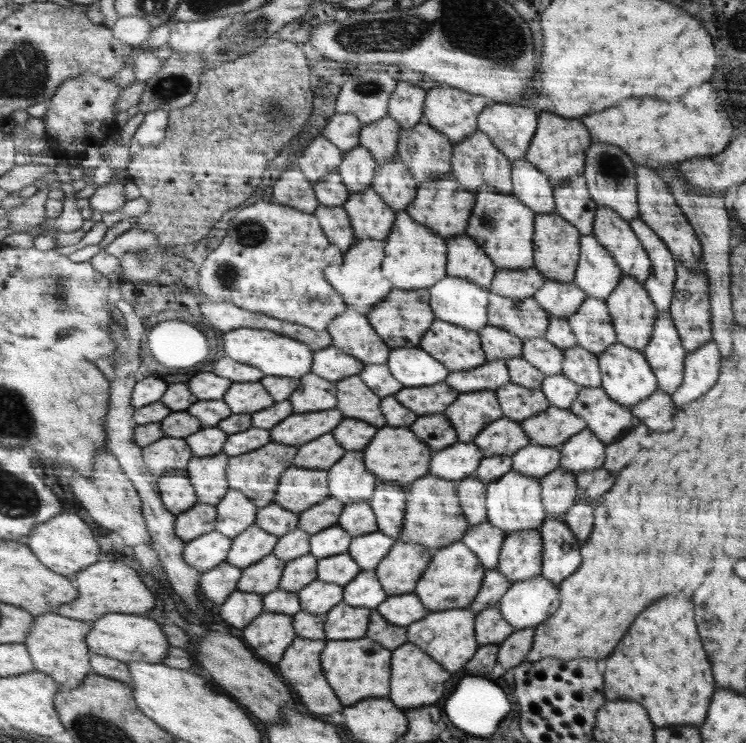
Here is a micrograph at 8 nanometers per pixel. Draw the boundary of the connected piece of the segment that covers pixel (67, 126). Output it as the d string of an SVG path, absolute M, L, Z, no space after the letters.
M91 73L66 82L57 96L48 102L48 111L44 116L52 146L75 157L85 154L92 146L101 146L118 130L115 118L121 92L122 88L116 86L112 79L105 80Z

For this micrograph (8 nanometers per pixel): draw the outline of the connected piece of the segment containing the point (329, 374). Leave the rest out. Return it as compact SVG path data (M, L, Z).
M334 345L313 351L313 354L311 370L326 380L338 382L348 376L360 374L365 367L364 362Z

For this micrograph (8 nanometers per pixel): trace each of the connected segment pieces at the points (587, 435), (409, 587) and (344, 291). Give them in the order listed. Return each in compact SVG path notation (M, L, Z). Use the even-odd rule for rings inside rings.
M588 427L581 433L574 434L559 450L562 468L574 474L602 468L605 461L606 445Z
M398 539L390 554L377 566L377 577L387 595L412 592L420 574L429 568L434 551L415 543Z
M362 238L354 242L346 252L346 264L348 264L348 282L346 284L336 284L334 290L338 290L338 294L342 294L342 298L346 298L346 304L352 304L354 310L358 310L360 314L368 314L382 303L391 294L393 284L389 279L385 278L381 266L385 260L385 241L376 240L376 238Z

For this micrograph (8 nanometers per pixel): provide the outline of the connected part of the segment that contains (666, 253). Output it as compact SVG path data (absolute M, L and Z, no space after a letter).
M636 218L629 225L644 244L653 265L652 273L643 285L658 312L669 312L674 298L673 286L677 280L677 262L673 252L642 219Z

